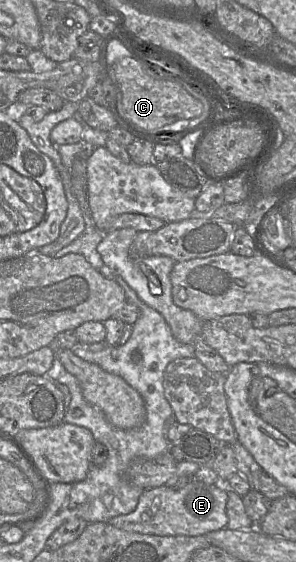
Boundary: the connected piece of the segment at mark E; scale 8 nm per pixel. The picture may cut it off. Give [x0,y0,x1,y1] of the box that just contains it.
[108,480,228,536]

